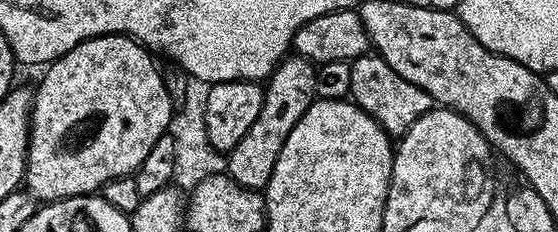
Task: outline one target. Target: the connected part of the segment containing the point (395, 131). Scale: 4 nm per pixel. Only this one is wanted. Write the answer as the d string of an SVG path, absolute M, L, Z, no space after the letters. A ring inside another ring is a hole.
M377 53L361 55L350 63L352 69L352 89L349 98L378 122L391 137L401 137L424 113L435 110L434 99L420 89L420 85L412 85L412 81L404 81L388 61L384 61Z

